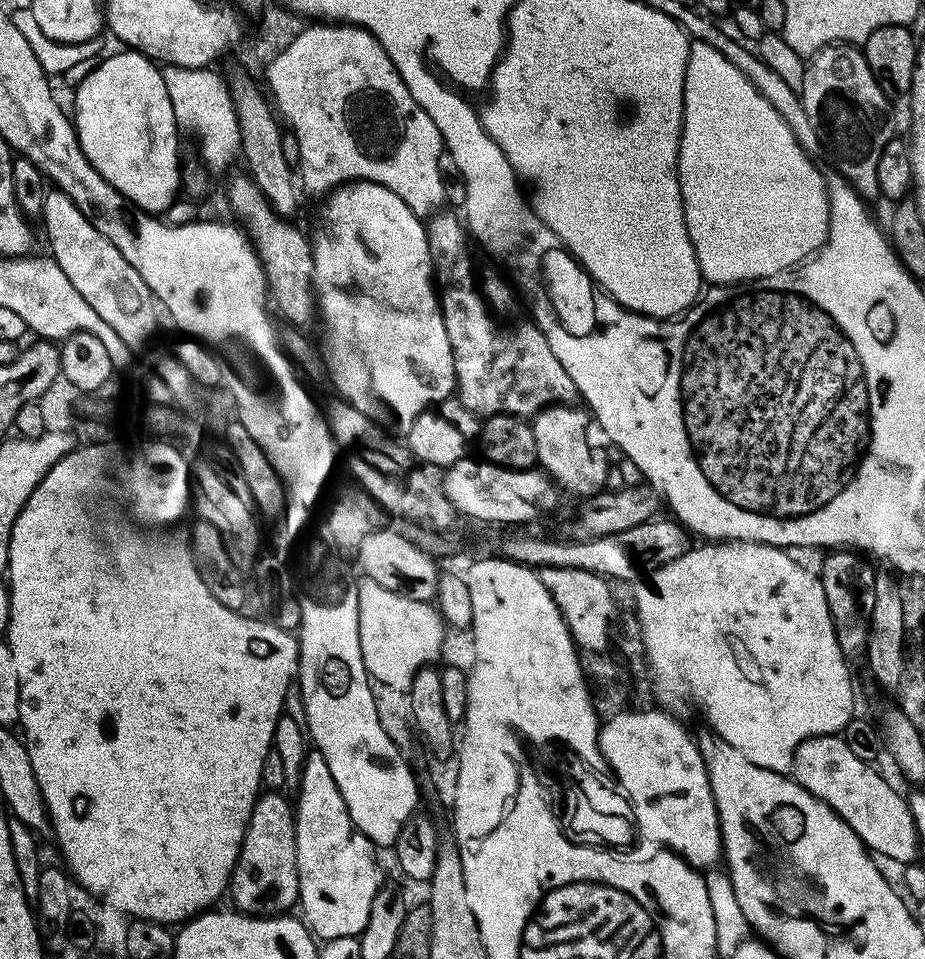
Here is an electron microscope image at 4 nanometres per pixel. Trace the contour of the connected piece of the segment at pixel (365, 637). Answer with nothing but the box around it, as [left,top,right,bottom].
[357,576,446,694]

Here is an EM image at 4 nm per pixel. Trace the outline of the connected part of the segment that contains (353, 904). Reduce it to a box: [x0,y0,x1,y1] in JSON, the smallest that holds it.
[296,750,382,941]

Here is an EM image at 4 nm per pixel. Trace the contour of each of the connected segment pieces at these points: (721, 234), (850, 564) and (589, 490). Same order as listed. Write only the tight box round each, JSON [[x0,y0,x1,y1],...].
[[676,42,828,285],[818,550,877,662],[530,404,608,498]]

